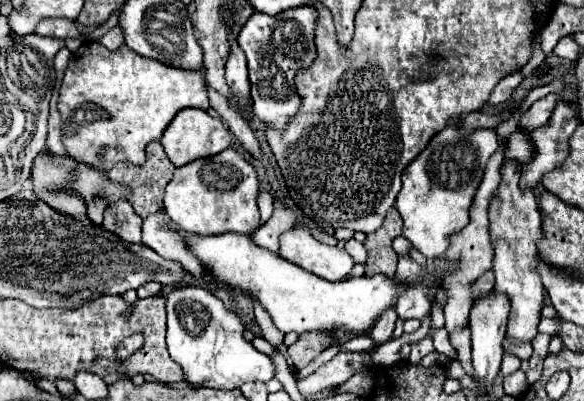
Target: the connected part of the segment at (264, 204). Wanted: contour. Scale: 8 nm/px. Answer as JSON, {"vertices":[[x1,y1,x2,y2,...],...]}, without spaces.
{"vertices":[[263,192,259,196,257,204,259,204,259,214,261,214,261,224,265,224,273,214,273,200,271,200,271,196,267,192]]}

